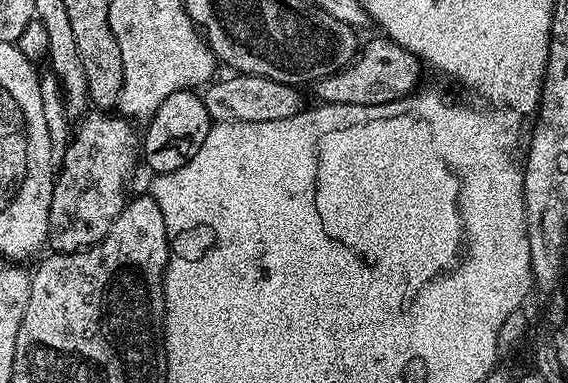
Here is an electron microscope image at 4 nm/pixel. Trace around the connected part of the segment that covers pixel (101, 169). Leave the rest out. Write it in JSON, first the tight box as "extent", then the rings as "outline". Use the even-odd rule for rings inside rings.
{"extent":[47,110,139,252],"outline":[[[89,110],[76,121],[53,182],[47,241],[53,252],[82,252],[99,243],[125,209],[129,179],[137,164],[139,168],[139,132],[132,127],[126,117],[109,110]]]}

